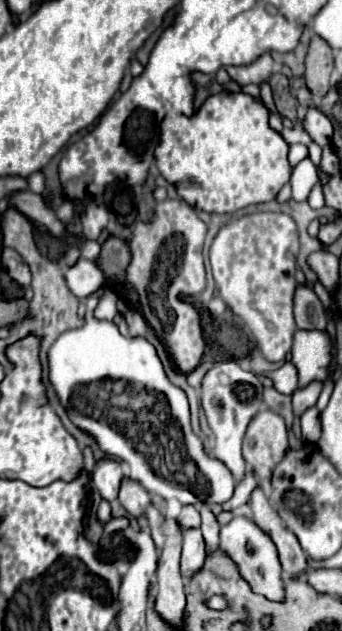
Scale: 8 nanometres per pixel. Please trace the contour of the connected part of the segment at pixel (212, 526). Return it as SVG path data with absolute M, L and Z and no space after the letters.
M204 502L200 506L200 514L202 514L202 534L204 534L204 540L206 540L206 552L214 552L218 548L218 530L220 530L220 524L214 516L214 512L210 510L210 506Z

